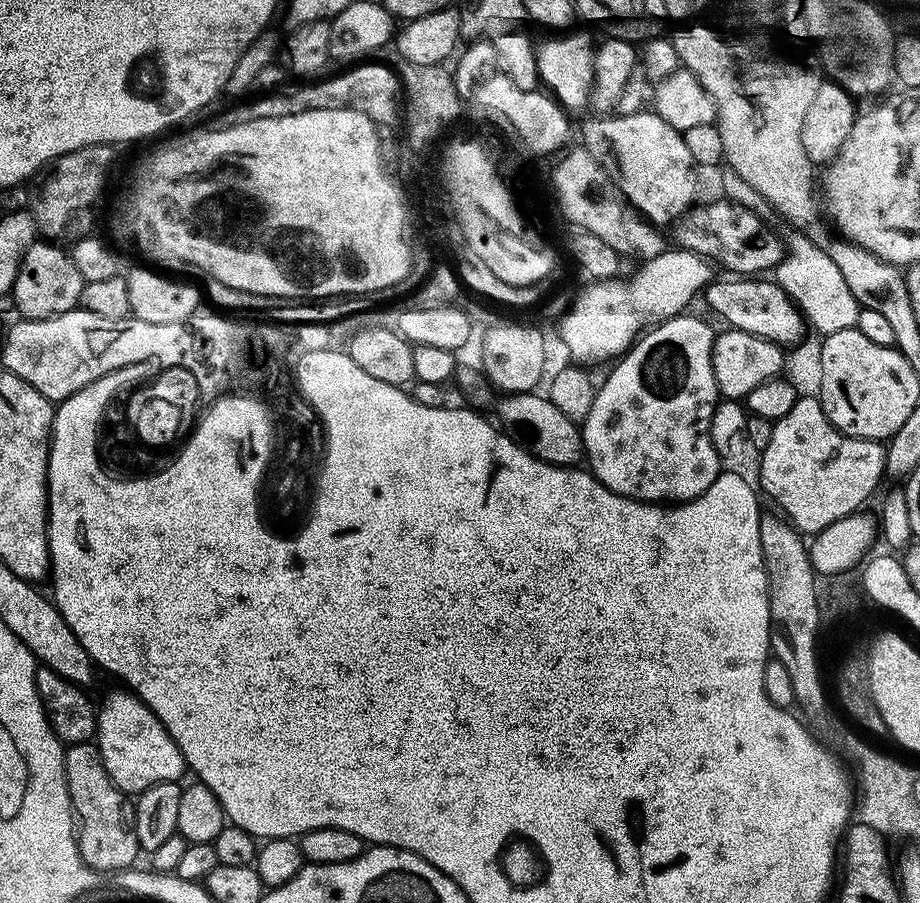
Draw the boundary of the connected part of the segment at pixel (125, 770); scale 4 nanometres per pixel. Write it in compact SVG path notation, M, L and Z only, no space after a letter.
M119 691L110 693L105 698L104 705L101 703L98 708L98 747L106 770L112 773L112 781L132 798L139 797L161 784L179 785L184 772L186 776L182 750L178 750L178 746L174 742L174 738L170 738L166 726L162 726L160 719L149 712L146 705L133 692Z

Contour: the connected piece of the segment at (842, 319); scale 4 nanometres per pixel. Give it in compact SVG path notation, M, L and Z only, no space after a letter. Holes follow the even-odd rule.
M791 231L785 237L787 254L774 270L775 283L787 294L801 315L821 333L827 336L840 331L855 329L861 306L846 285L842 270L835 265L820 247L814 246L804 232ZM791 234L791 235L790 235Z

